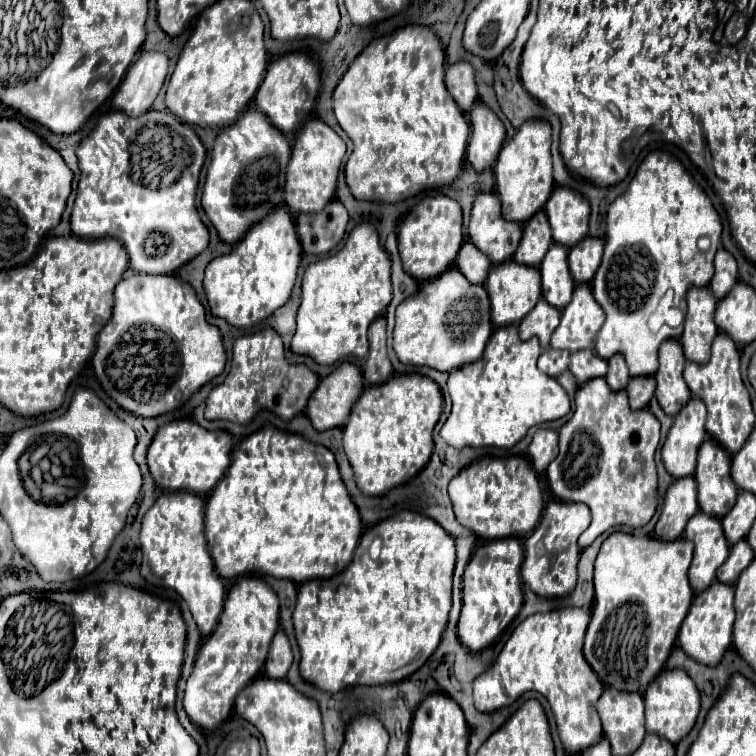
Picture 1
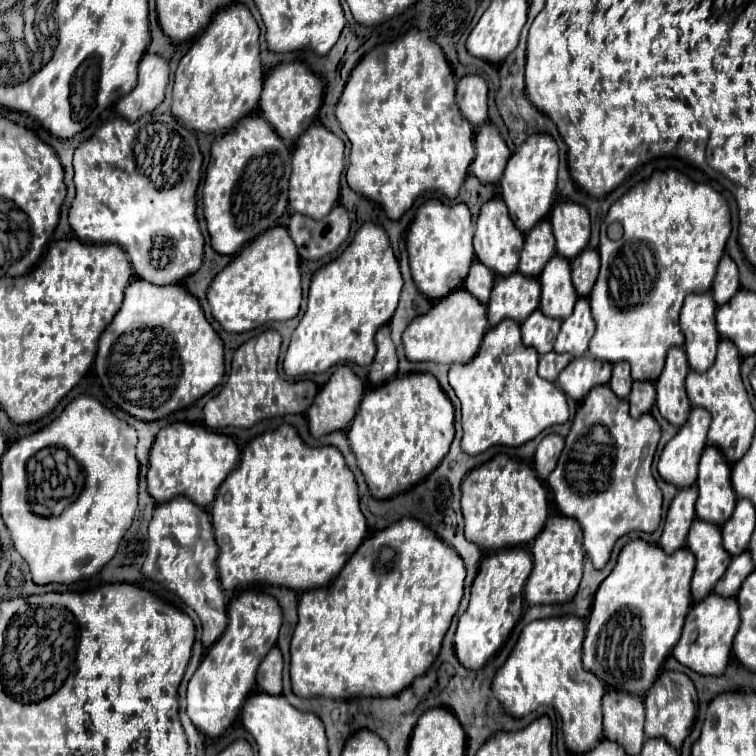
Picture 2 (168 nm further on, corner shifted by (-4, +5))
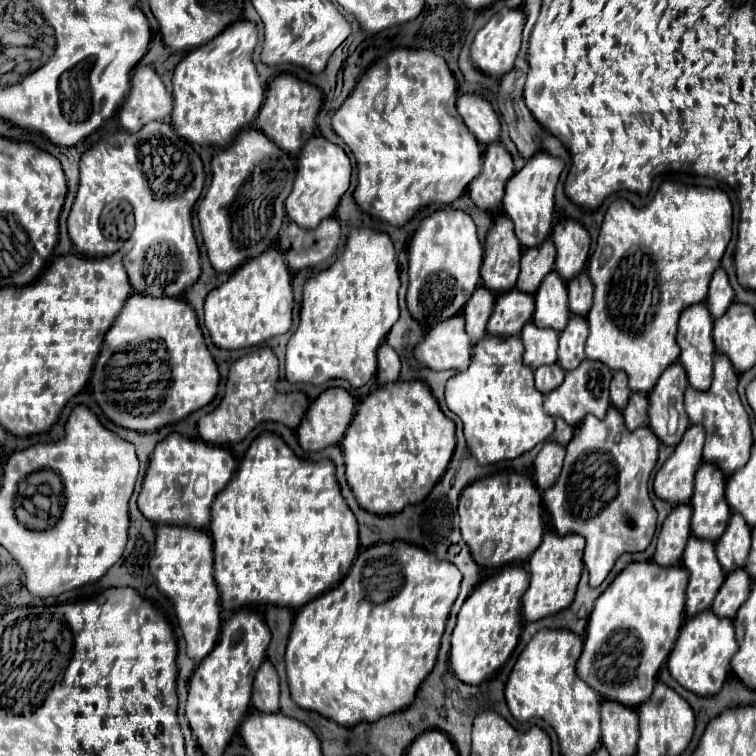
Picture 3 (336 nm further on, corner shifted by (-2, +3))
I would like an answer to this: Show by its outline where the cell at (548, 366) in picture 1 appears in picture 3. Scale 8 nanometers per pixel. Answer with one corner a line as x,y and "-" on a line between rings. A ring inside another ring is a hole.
550,364
550,366
540,366
538,370
534,370
536,376
536,388
542,394
552,392
554,388
558,388
564,382
564,370
558,364

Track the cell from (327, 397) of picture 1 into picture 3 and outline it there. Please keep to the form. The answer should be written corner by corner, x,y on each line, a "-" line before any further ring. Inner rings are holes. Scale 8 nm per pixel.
328,388
308,408
296,434
304,452
318,452
340,444
352,416
354,398
344,388

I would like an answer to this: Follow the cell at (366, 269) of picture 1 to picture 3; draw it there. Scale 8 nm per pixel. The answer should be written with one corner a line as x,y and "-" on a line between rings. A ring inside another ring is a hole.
352,228
346,238
346,248
336,262
318,276
308,278
302,288
300,324
286,348
284,378
290,384
306,382
320,386
328,380
348,380
352,388
364,386
376,374
376,352
398,320
398,288
398,264
390,236
370,228

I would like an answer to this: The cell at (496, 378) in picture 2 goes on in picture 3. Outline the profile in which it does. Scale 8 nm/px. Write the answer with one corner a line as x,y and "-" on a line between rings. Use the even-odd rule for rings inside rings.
484,336
472,350
472,362
446,384
446,406
464,424
470,452
480,464
496,464
530,452
554,432
554,418
544,410
544,396
534,386
534,370
522,362
518,336

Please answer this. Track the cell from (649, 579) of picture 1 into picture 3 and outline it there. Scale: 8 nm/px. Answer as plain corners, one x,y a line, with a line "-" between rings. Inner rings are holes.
632,562
596,600
584,634
578,676
606,700
638,708
650,698
660,666
666,662
684,622
686,570
660,568
656,562

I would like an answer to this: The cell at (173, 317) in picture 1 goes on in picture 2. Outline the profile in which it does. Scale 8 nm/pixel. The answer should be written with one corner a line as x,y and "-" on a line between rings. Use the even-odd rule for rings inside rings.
140,278
126,288
124,302
112,324
102,332
96,356
96,374
110,396
124,412
140,420
160,420
180,408
194,404
200,396
210,392
224,376
224,346
220,336
206,320
200,300
182,284
152,286

